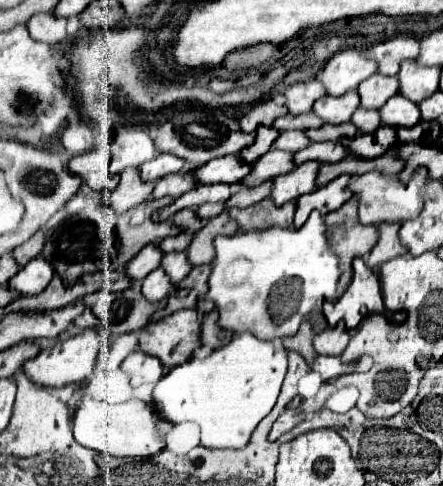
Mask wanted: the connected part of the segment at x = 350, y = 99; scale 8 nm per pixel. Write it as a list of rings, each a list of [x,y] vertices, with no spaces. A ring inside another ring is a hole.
[[[350,90],[338,98],[334,96],[322,96],[314,102],[312,112],[320,116],[326,124],[344,124],[350,122],[350,116],[360,106],[360,98],[356,90]]]

